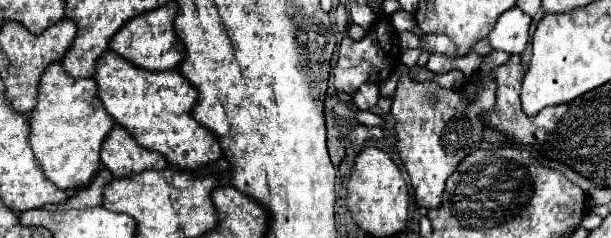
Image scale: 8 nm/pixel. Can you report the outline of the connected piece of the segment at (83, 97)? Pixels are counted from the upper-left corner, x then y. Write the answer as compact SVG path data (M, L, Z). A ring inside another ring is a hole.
M61 63L49 65L41 75L37 105L27 117L29 145L45 179L61 191L87 185L97 175L101 143L115 125L95 93L97 83L93 79L73 79L63 71Z

